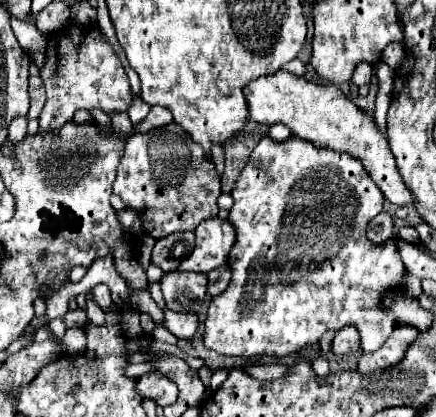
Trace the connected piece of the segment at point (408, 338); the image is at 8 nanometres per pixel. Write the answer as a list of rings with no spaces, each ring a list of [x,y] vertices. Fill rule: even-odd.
[[[404,323],[396,325],[392,335],[382,345],[382,349],[374,353],[362,353],[358,357],[358,371],[362,375],[368,375],[374,371],[390,369],[390,365],[398,365],[398,361],[402,361],[402,357],[406,355],[406,349],[414,343],[416,337],[418,337],[416,327],[404,325]]]

